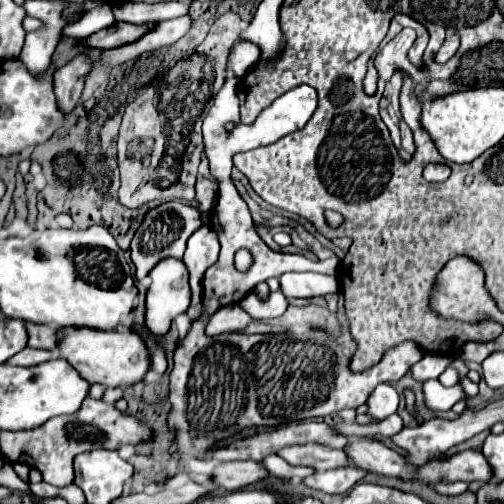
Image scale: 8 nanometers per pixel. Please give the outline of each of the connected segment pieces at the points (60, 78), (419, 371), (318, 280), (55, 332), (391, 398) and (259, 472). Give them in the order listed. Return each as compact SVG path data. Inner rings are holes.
M76 56L70 64L54 72L54 88L56 88L56 104L68 116L80 100L84 78L90 72L92 62L86 56Z
M426 353L426 356L416 362L412 368L410 368L410 374L414 380L418 382L426 382L426 380L434 380L438 378L452 361L451 357L444 356L438 353Z
M288 272L280 276L280 286L286 298L312 298L338 292L338 278L314 272Z
M28 322L28 346L40 348L40 350L58 350L60 344L60 330L42 326L42 324L32 324Z
M380 384L368 396L366 404L368 404L368 414L381 421L388 414L396 412L396 408L398 408L398 392L390 384ZM388 406L390 406L390 410L388 410Z
M226 462L214 470L212 482L220 484L228 492L234 492L250 484L262 482L264 478L268 478L268 474L270 472L262 464L256 464L256 462Z

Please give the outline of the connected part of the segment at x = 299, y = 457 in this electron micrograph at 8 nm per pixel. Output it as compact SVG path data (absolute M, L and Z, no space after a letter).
M304 444L294 448L282 448L278 452L290 464L306 464L314 466L316 470L332 470L332 468L346 468L352 462L344 450L334 450L320 444Z

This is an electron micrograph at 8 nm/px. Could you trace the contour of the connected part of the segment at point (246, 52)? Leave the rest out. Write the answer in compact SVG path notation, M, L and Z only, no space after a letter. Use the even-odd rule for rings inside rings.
M238 41L230 50L228 66L226 66L226 78L244 78L252 66L258 62L258 46L249 41Z

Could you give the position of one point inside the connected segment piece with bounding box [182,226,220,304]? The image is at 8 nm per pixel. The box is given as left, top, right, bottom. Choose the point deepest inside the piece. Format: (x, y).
(202, 249)

